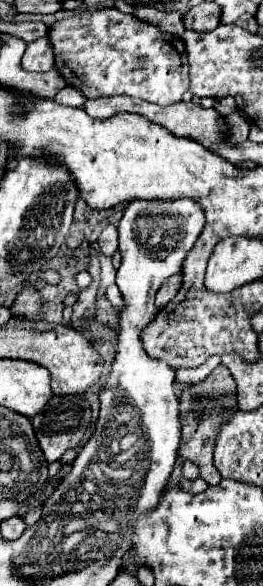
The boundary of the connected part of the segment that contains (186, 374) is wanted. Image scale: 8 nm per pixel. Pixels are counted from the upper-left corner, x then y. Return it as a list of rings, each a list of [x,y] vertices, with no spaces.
[[[210,357],[204,365],[200,365],[200,367],[196,367],[196,369],[178,369],[178,371],[176,371],[176,383],[196,385],[196,383],[202,381],[216,365],[220,365],[220,357]]]

